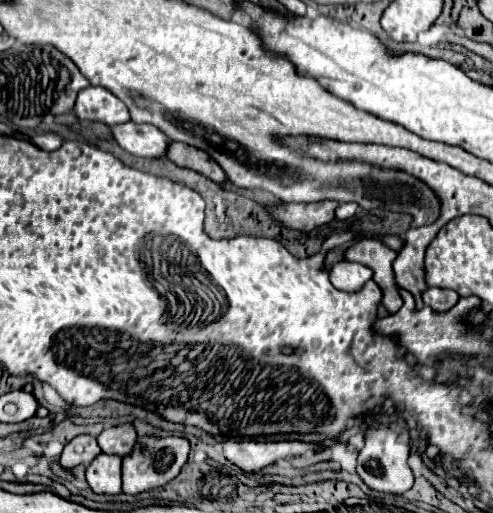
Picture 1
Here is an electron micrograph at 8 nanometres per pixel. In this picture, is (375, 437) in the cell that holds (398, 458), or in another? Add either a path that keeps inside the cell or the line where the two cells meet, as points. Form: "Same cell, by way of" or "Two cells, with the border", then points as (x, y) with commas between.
Same cell, by way of (392, 449), (389, 434)

